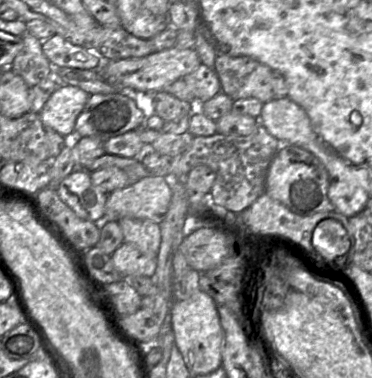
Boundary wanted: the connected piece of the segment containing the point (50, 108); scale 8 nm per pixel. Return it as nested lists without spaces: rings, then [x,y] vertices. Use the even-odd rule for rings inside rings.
[[[75,85],[59,87],[40,112],[45,128],[52,128],[66,138],[75,139],[75,124],[89,96],[89,93]]]

